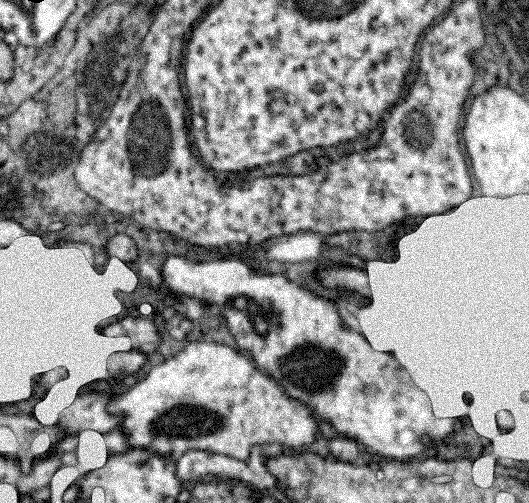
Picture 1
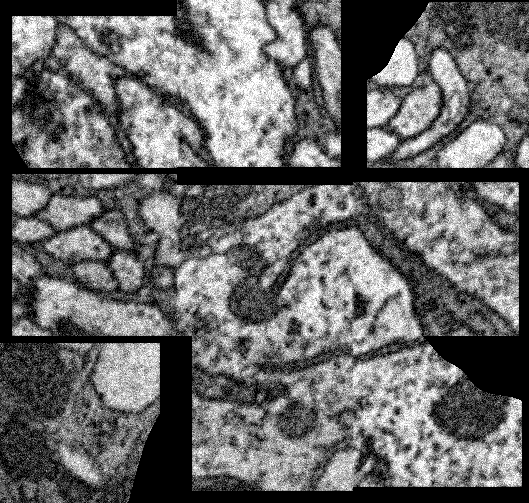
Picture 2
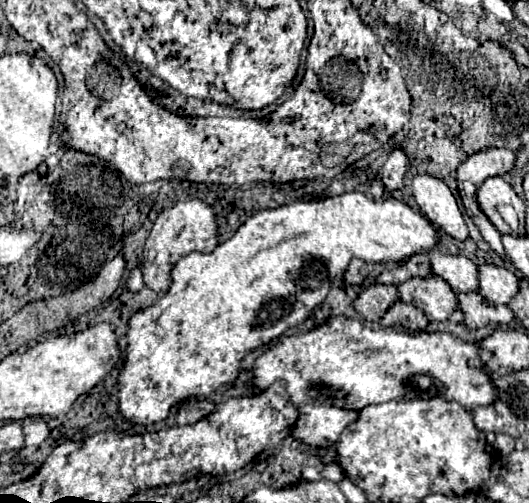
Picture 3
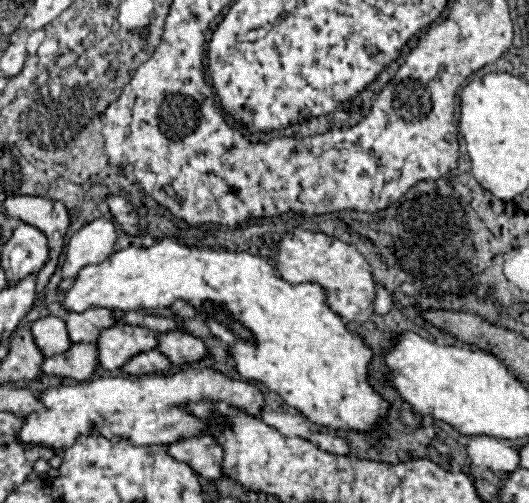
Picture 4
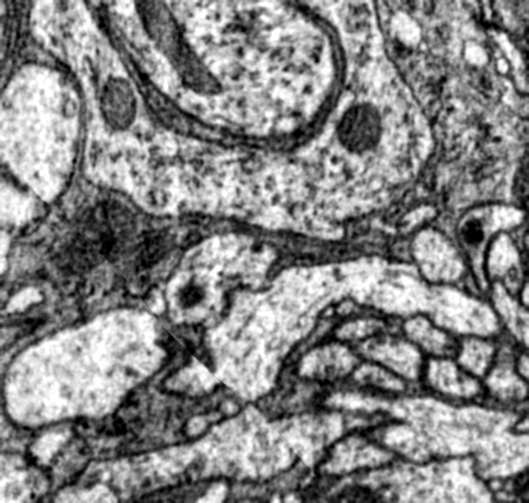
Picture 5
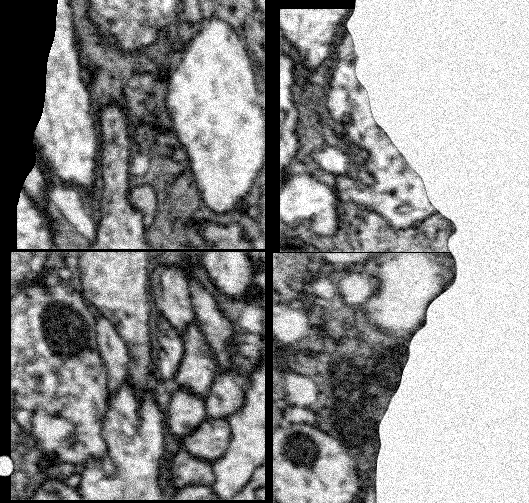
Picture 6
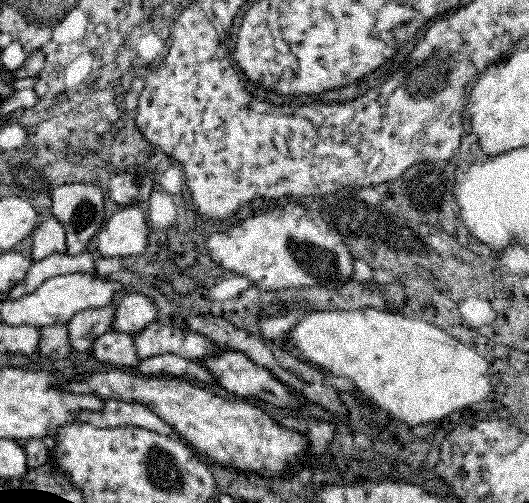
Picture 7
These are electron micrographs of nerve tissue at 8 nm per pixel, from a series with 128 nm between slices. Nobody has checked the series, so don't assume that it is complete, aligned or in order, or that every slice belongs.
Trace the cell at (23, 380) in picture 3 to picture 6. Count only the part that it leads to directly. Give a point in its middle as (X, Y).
(213, 96)

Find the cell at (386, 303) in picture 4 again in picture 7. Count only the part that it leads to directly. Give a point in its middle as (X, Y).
(364, 271)

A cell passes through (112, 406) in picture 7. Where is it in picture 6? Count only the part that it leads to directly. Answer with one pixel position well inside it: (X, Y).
(113, 351)

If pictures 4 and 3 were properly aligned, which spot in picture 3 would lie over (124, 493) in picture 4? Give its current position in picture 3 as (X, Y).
(419, 462)

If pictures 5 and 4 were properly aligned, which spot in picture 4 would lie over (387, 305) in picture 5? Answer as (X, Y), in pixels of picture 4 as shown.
(148, 297)

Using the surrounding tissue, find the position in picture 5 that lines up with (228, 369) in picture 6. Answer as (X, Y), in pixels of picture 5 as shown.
(376, 323)

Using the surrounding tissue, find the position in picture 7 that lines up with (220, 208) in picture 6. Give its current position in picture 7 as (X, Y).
(314, 336)

